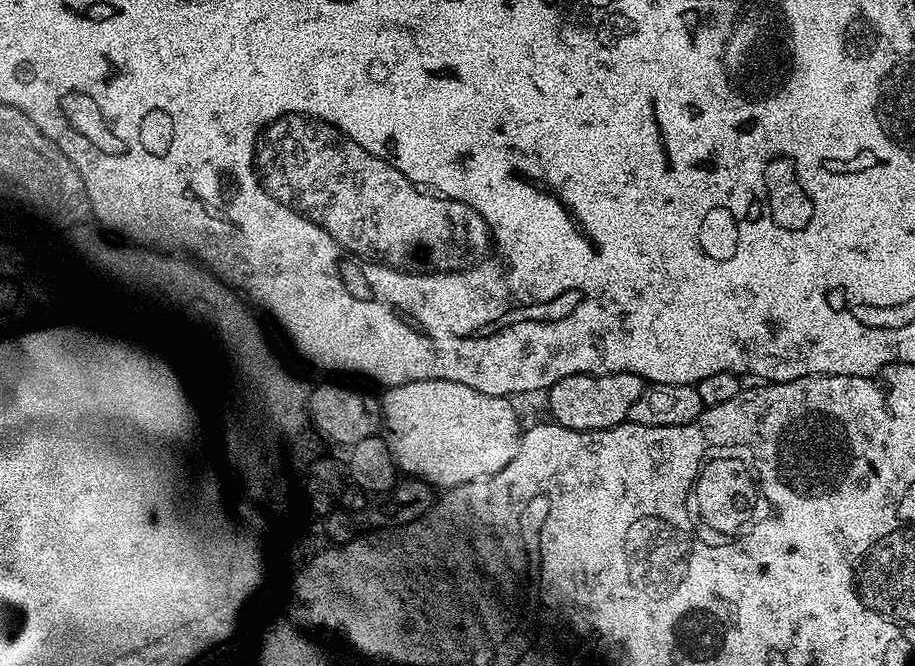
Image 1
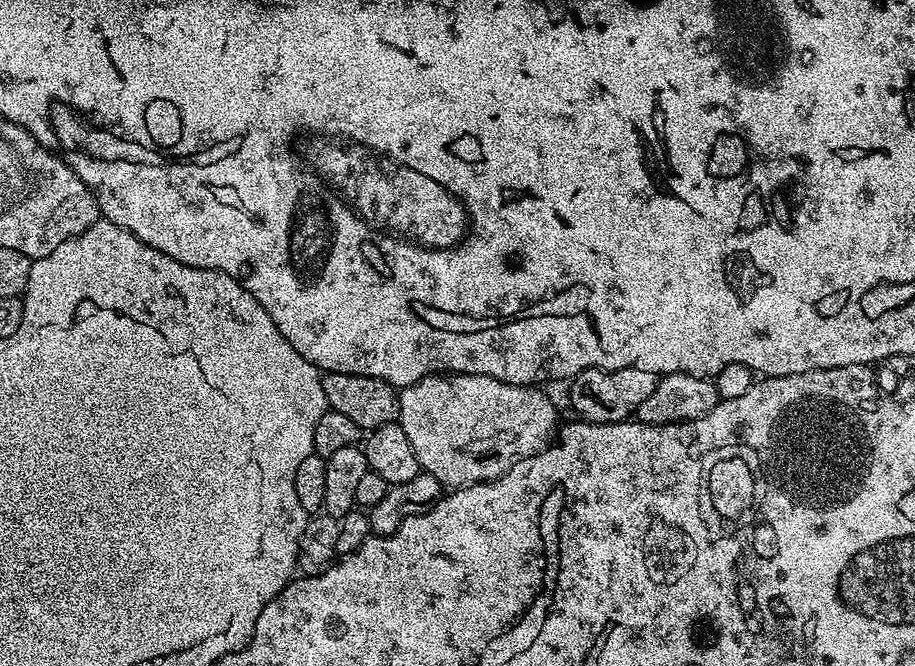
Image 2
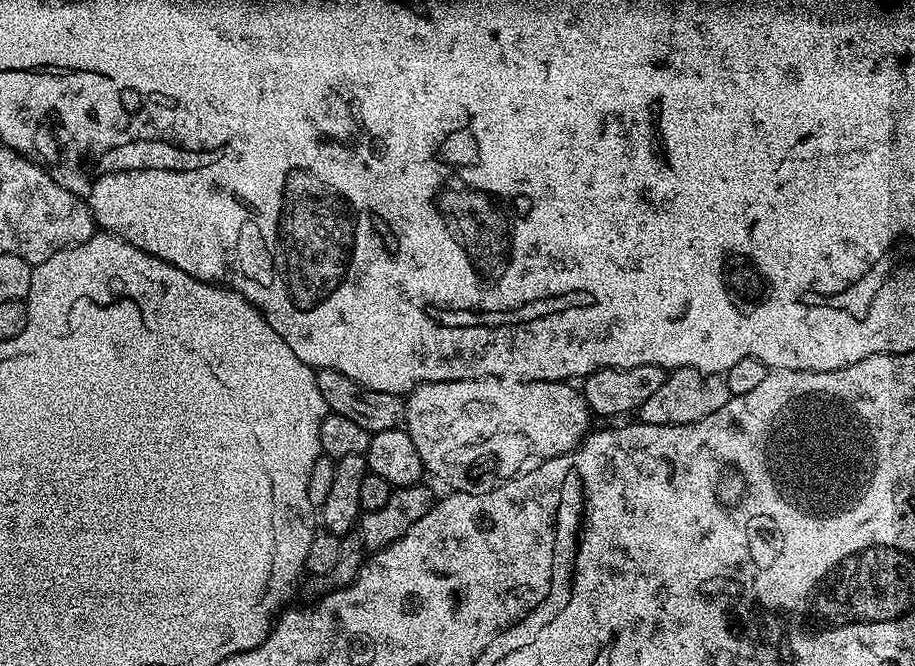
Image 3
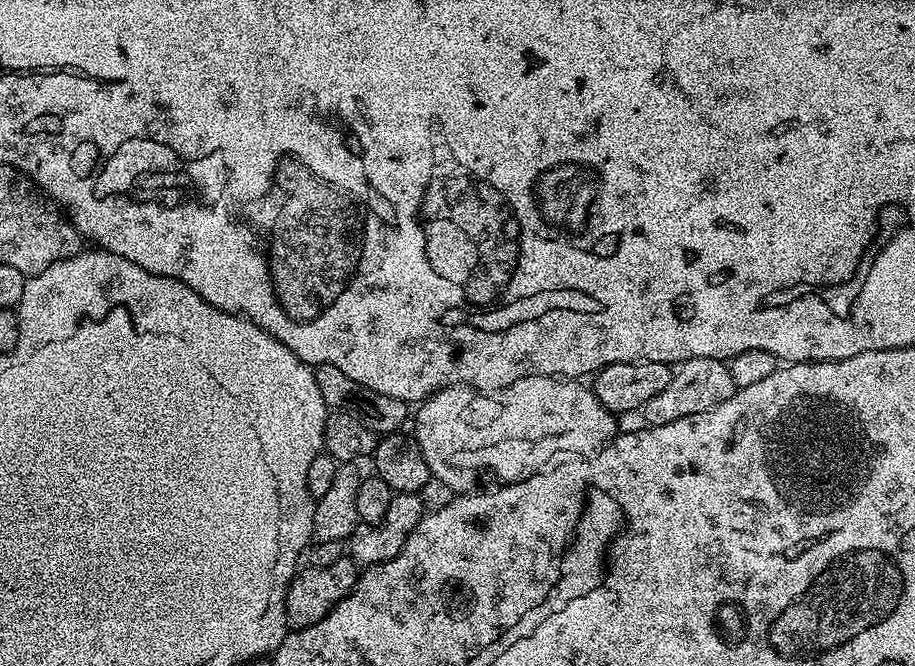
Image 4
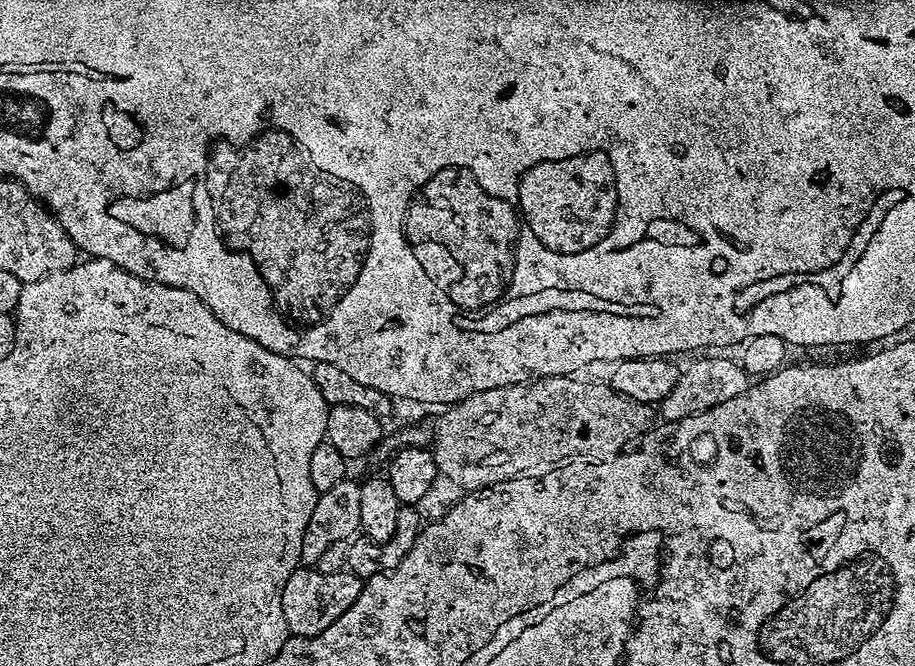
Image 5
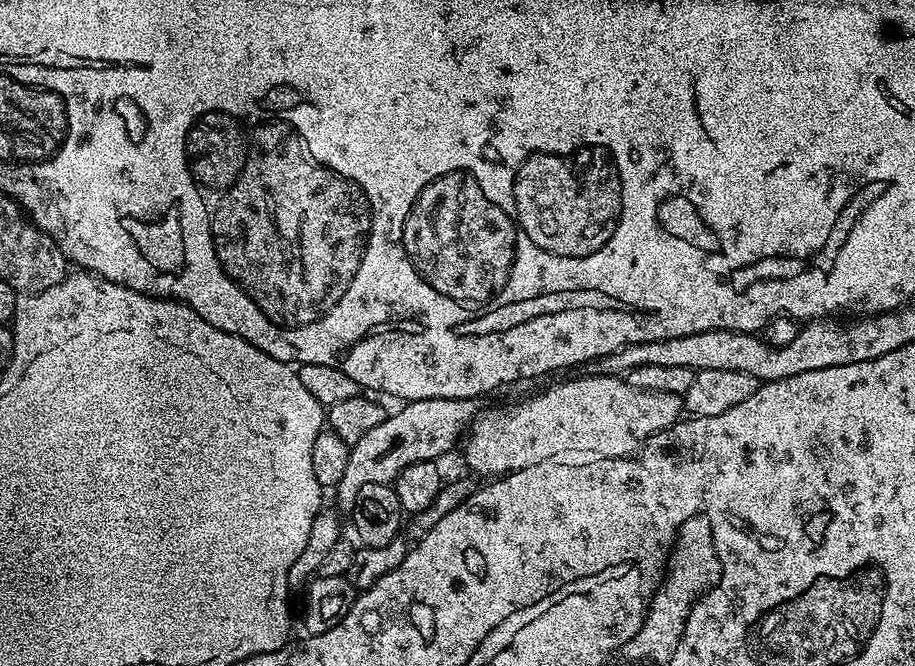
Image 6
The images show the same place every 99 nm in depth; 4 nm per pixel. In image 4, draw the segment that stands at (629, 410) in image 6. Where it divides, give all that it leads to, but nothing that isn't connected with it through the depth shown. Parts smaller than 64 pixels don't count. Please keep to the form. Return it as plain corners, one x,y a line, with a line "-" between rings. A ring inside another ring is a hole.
527,376
508,388
487,394
474,394
473,389
463,386
443,388
429,396
415,409
414,438
426,458
426,466
433,477
441,480
456,494
467,494
477,487
476,479
483,472
493,472
497,481
516,484
539,472
547,472
560,464
585,459
597,452
617,435
617,417
598,402
595,392
587,383
572,378
555,376

